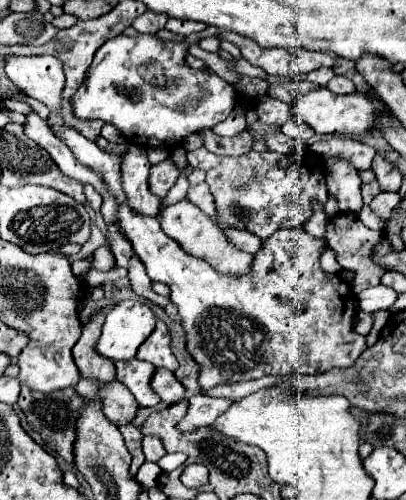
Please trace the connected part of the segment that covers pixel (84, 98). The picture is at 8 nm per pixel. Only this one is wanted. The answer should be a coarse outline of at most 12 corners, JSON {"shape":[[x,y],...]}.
{"shape":[[118,35],[74,113],[172,149],[224,121],[234,87],[186,65],[188,43]]}

